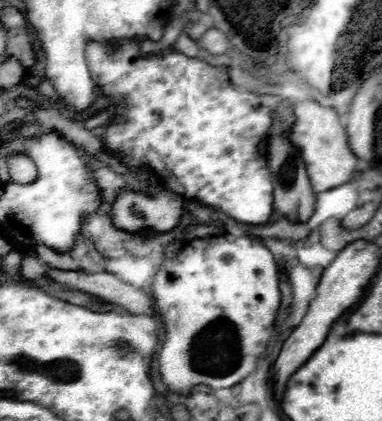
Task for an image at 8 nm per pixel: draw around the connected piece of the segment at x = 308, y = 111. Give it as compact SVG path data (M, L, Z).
M300 101L292 107L292 113L296 119L290 127L288 141L300 149L304 165L308 165L308 177L314 193L322 193L350 181L352 175L356 175L358 159L356 155L352 155L352 151L348 151L348 137L344 135L344 125L340 123L336 111L314 101Z

